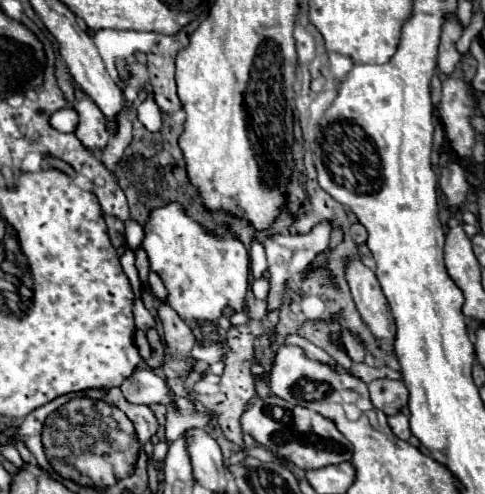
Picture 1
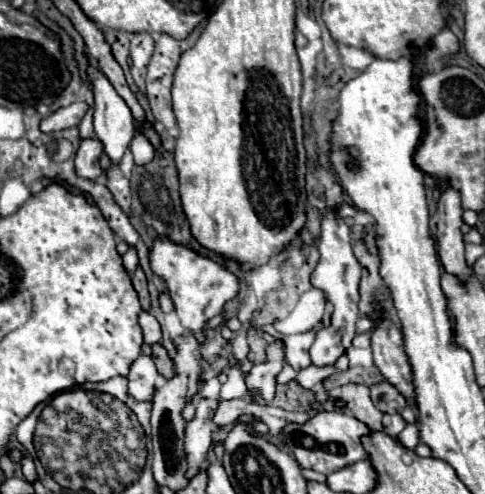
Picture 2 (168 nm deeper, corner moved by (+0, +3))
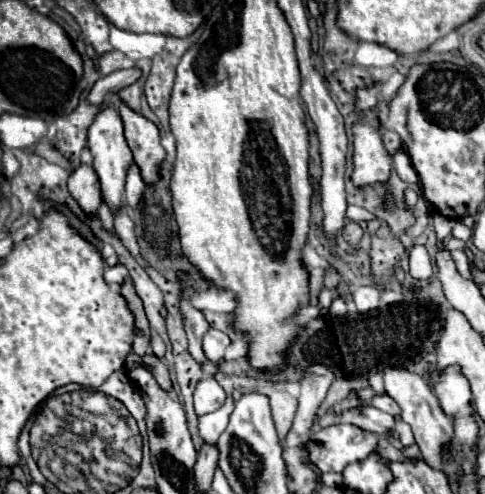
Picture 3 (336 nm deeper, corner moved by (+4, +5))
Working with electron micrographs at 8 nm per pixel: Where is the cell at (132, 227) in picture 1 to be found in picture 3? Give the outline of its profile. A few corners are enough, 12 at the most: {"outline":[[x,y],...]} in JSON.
{"outline":[[122,264],[104,270],[104,280],[110,288],[124,282],[126,268]]}

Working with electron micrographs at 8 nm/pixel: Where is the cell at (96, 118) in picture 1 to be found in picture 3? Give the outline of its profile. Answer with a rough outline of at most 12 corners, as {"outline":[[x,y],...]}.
{"outline":[[92,166],[76,168],[68,190],[78,206],[98,216],[102,196]]}

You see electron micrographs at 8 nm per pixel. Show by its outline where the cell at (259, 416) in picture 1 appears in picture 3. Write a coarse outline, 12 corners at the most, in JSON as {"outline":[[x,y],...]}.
{"outline":[[350,424],[312,432],[310,462],[342,472],[378,446],[376,434]]}

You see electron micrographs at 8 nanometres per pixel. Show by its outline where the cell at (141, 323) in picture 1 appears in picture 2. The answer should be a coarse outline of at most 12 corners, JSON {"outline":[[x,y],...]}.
{"outline":[[140,312],[138,322],[146,344],[160,342],[160,324],[150,312]]}

